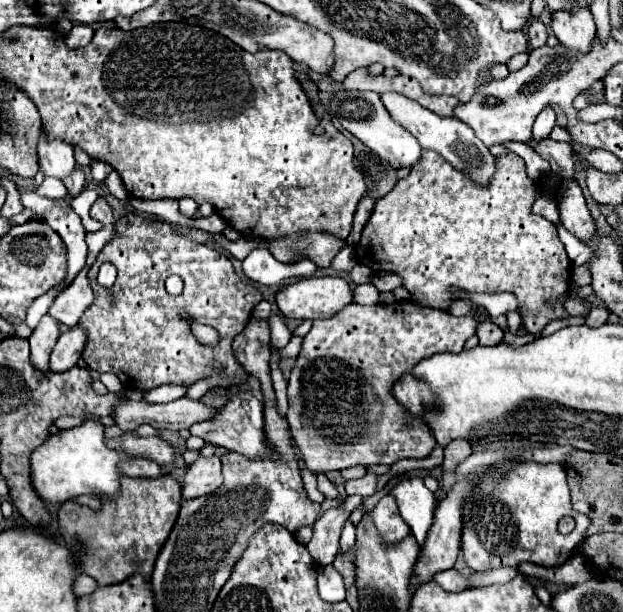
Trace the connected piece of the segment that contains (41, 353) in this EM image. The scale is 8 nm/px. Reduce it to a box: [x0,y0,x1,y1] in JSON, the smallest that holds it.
[29,313,61,369]

